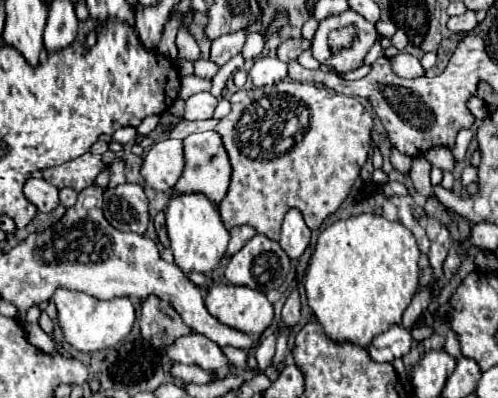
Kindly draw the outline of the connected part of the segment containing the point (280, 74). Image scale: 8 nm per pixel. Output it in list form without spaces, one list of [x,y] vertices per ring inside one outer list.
[[[273,56],[257,58],[249,76],[255,86],[271,86],[287,78],[287,64]]]

